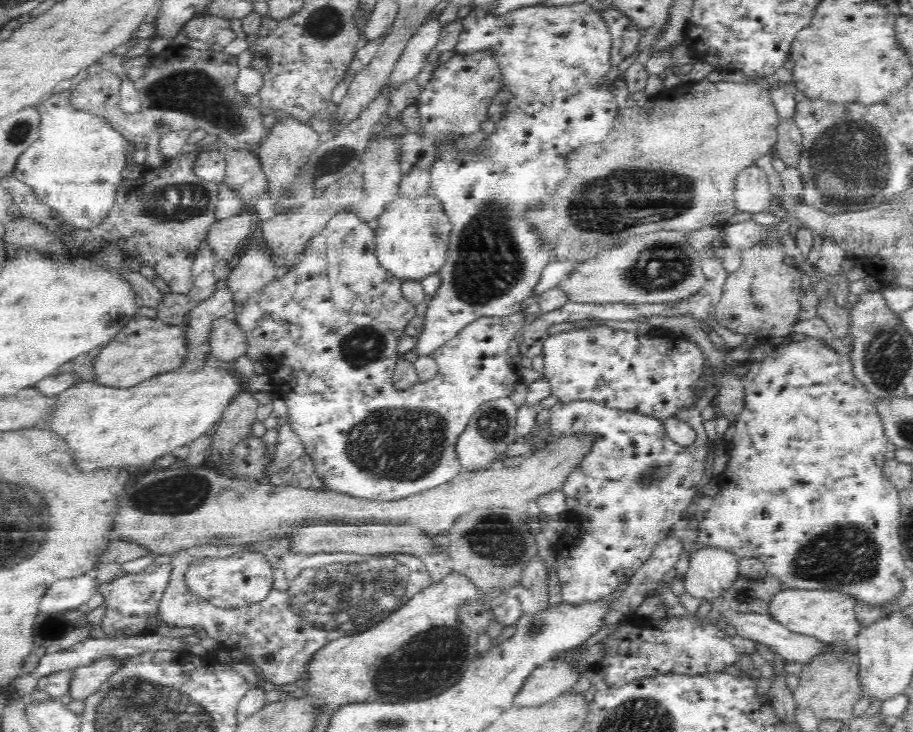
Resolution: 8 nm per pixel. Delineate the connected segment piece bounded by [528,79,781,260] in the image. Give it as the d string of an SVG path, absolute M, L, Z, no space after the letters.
M704 79L700 82L683 83L679 87L672 87L670 92L666 89L666 92L658 93L658 97L652 97L642 107L629 107L620 111L614 119L612 128L610 128L607 136L602 141L586 145L575 151L570 157L570 176L558 186L558 192L553 196L550 208L544 208L542 212L534 212L534 214L528 215L530 225L540 229L541 232L546 232L546 236L550 236L550 240L553 240L555 259L564 258L564 256L575 256L575 258L584 258L584 260L595 257L602 250L610 248L610 246L620 244L622 240L626 240L630 236L638 236L640 232L678 229L683 234L686 234L705 225L722 229L727 226L728 220L738 212L733 206L731 198L732 193L734 193L736 176L746 168L755 165L755 161L759 157L766 157L766 155L772 154L773 149L778 144L780 120L781 116L779 115L777 105L773 103L772 88L768 88L760 81L710 82L708 79Z

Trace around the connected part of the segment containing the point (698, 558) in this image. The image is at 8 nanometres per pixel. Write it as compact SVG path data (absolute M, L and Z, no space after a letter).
M696 551L684 576L685 592L700 600L720 598L739 579L739 560L726 551Z

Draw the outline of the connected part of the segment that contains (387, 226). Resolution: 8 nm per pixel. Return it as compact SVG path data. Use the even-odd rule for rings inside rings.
M399 191L391 202L384 206L377 219L375 252L384 268L388 268L398 278L420 280L426 274L438 272L446 260L446 244L450 236L449 217L444 214L443 202L432 192L420 196L410 196Z

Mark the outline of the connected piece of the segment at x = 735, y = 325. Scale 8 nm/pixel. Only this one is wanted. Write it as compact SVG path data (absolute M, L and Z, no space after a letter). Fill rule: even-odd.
M784 218L783 222L774 226L765 227L766 234L760 242L753 242L748 248L740 250L741 258L738 268L734 272L726 274L726 281L723 287L720 301L716 305L713 317L724 328L733 330L740 334L754 334L758 336L759 343L771 337L787 336L793 332L794 318L800 310L799 300L802 296L801 277L797 266L786 265L784 258L787 256L783 236L788 233L792 222Z

